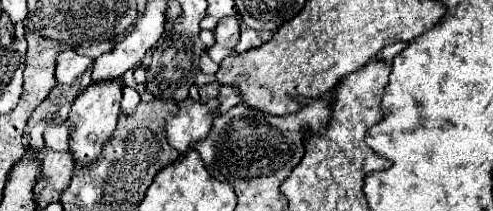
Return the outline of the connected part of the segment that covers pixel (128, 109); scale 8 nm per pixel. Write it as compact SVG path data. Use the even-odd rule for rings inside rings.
M125 86L123 90L123 100L121 100L121 116L133 116L137 104L139 104L139 92L131 86Z

